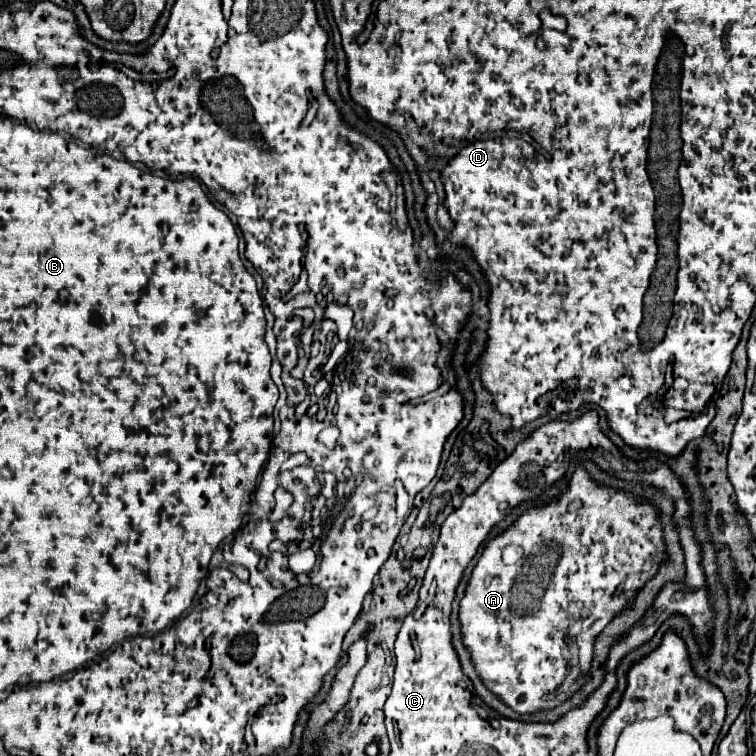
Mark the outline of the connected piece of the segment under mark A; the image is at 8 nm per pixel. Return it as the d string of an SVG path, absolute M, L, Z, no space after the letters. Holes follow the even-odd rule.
M576 469L568 489L556 503L526 511L508 531L486 545L472 571L466 595L460 601L460 621L464 645L470 649L476 671L486 687L520 715L552 709L554 701L546 695L554 693L564 683L564 651L576 653L578 665L586 673L592 661L596 635L620 609L632 603L634 593L654 577L658 563L664 557L666 553L656 521L656 509L632 495L600 487L588 473ZM510 543L520 545L524 551L514 565L502 561L502 549Z

